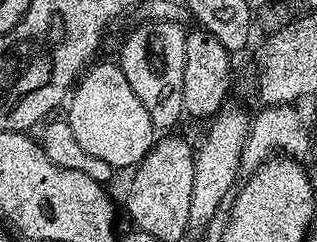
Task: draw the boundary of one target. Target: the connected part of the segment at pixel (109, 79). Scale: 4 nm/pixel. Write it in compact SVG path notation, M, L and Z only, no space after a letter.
M116 61L100 62L90 65L82 73L67 102L67 121L83 152L107 160L114 168L133 168L145 159L154 144L151 116L147 116L147 108L143 108L131 84L127 84L127 76L123 76L120 65Z

